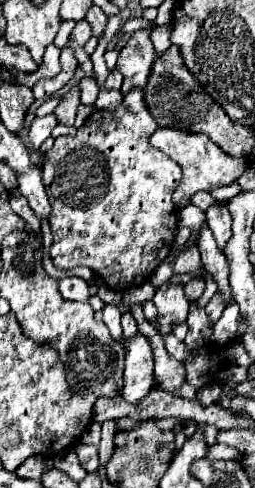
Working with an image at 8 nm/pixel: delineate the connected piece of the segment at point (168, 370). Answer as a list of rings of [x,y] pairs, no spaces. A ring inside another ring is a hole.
[[[140,304],[130,306],[129,310],[138,323],[139,331],[150,341],[150,347],[152,347],[152,353],[154,353],[154,377],[156,377],[156,383],[158,383],[156,387],[166,391],[166,393],[176,395],[186,381],[184,363],[176,361],[174,357],[170,357],[166,353],[164,339],[145,318]]]

